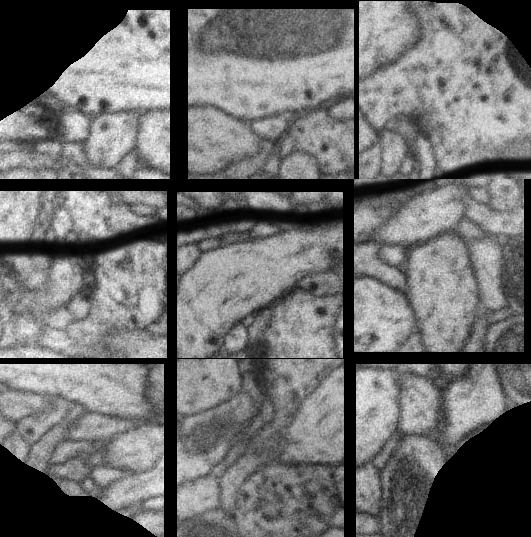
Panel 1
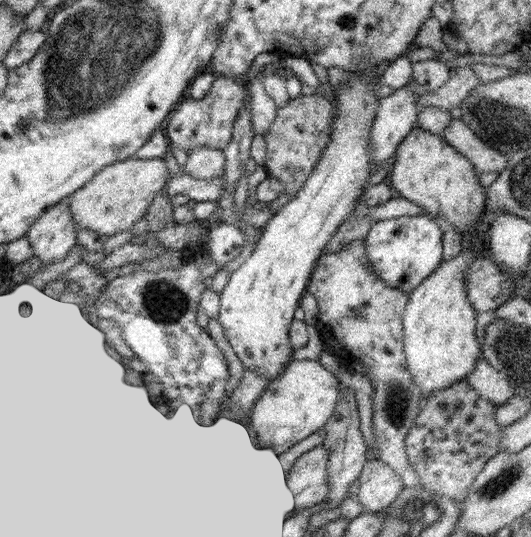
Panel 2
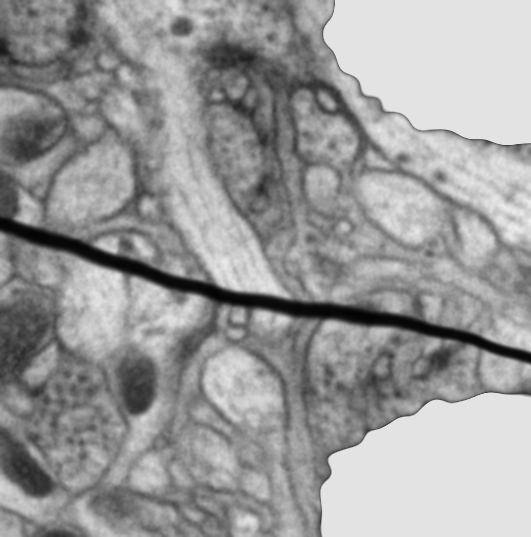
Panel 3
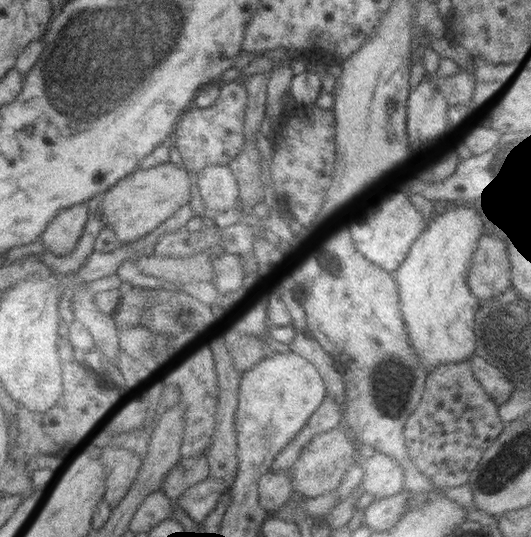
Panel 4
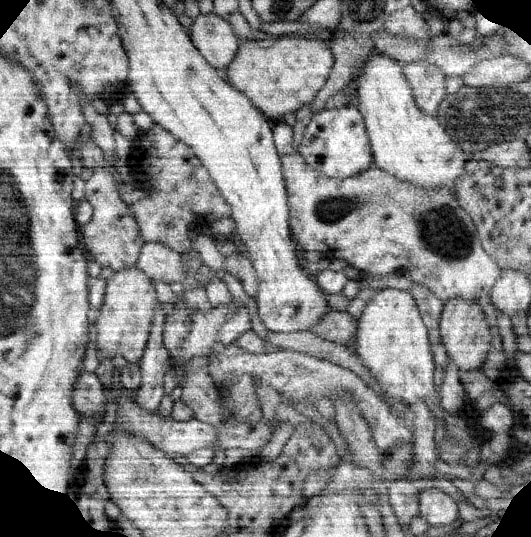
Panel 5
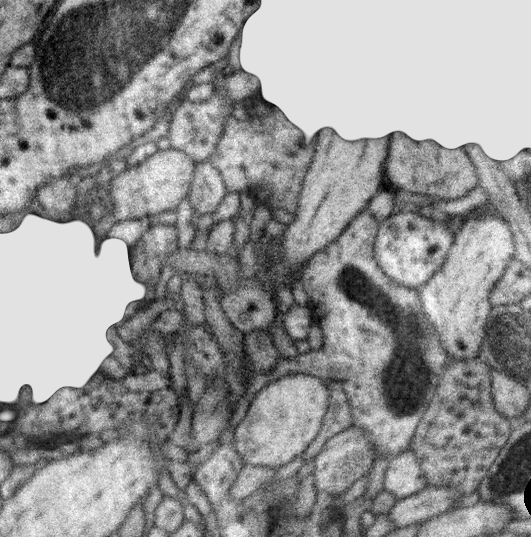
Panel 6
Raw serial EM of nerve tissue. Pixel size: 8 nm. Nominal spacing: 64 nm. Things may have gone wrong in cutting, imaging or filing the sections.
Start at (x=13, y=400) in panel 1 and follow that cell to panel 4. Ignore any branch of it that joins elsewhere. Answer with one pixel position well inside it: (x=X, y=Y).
(x=199, y=501)

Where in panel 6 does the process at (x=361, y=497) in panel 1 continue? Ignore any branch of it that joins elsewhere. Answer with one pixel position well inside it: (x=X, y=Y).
(x=511, y=398)

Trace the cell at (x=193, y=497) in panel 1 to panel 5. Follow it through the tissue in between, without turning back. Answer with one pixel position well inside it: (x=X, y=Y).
(x=512, y=292)

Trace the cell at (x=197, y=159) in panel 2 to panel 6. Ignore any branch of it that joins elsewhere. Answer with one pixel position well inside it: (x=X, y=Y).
(x=206, y=192)

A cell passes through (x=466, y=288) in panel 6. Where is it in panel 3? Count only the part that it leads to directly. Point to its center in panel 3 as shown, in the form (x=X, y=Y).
(x=92, y=306)

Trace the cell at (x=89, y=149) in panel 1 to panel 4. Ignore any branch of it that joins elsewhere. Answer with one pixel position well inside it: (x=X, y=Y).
(x=59, y=238)

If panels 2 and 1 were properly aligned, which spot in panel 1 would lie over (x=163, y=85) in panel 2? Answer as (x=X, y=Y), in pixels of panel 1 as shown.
(x=315, y=84)

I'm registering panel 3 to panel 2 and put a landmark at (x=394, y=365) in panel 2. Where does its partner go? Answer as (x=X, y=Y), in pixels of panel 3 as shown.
(x=142, y=345)

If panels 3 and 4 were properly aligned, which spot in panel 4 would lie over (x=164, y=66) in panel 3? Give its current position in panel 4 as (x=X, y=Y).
(x=375, y=71)

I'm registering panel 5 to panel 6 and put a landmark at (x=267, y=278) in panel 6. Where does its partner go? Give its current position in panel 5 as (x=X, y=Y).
(x=274, y=273)

